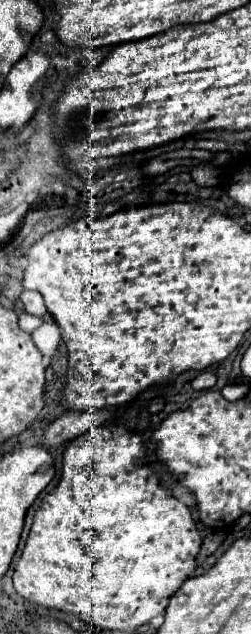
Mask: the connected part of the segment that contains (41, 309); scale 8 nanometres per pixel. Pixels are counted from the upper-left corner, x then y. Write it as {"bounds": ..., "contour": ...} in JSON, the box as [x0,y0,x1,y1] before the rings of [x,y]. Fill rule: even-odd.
{"bounds":[20,291,48,317],"contour":[[[24,291],[24,293],[20,295],[20,301],[24,303],[24,309],[26,309],[26,313],[30,313],[30,315],[42,317],[42,315],[48,313],[48,311],[46,311],[46,305],[44,305],[44,299],[42,299],[42,295],[40,295],[38,291]]]}

